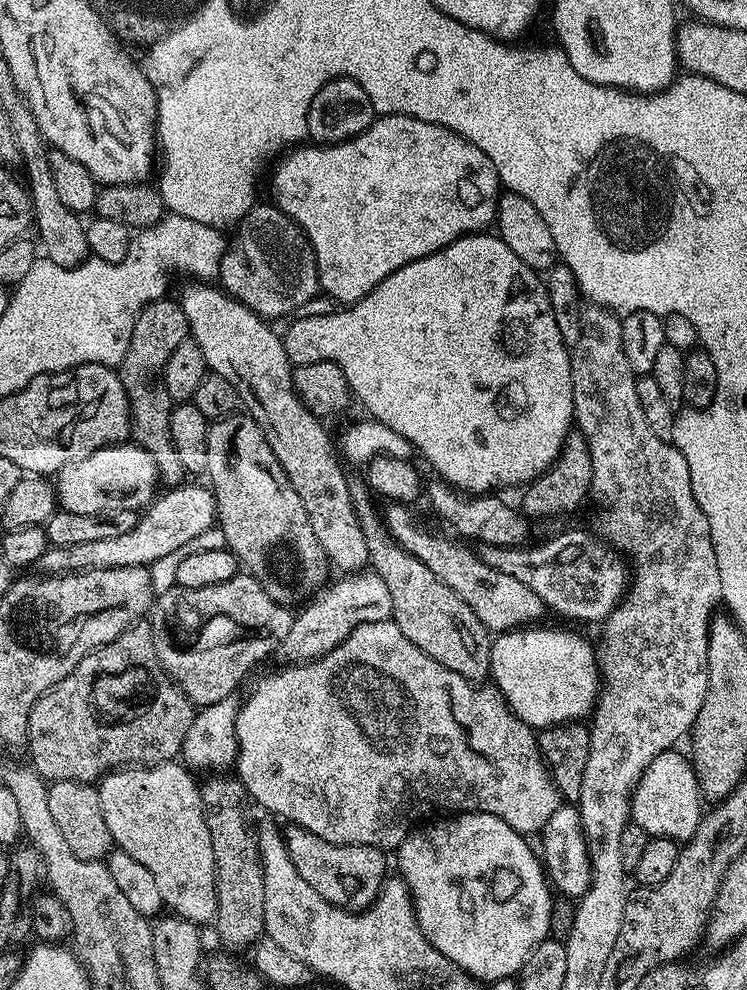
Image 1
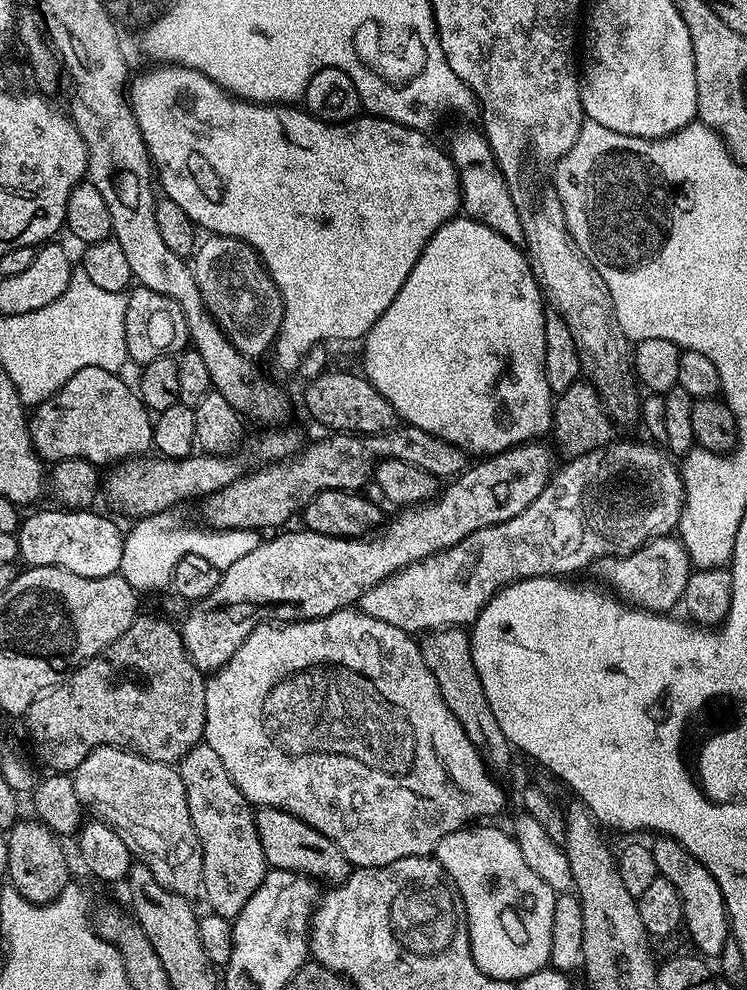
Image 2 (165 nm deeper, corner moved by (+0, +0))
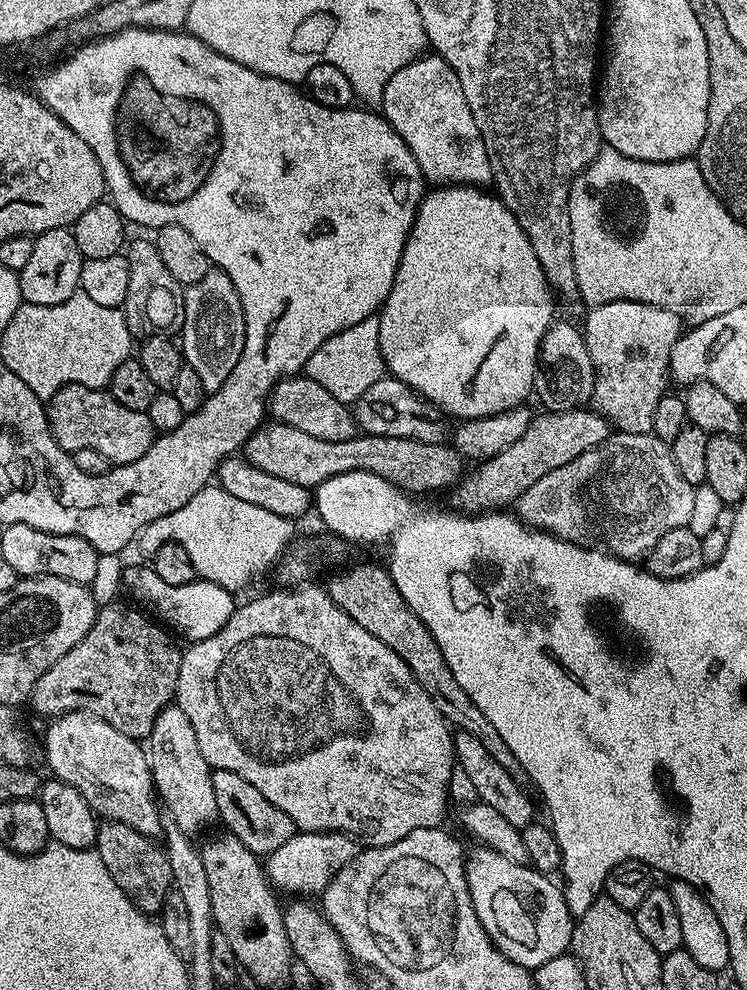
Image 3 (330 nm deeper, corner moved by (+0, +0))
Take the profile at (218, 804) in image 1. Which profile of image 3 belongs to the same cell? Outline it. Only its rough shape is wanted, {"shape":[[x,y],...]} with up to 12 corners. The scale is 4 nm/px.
{"shape":[[182,710],[146,737],[156,795],[183,832],[216,824],[214,769]]}

